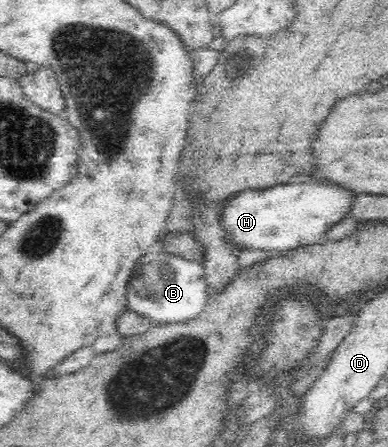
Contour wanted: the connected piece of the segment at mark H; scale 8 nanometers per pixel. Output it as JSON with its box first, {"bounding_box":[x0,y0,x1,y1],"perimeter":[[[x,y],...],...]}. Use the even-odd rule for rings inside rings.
{"bounding_box":[218,179,357,257],"perimeter":[[[309,179],[307,183],[277,185],[267,191],[245,191],[233,199],[225,213],[221,211],[218,215],[226,229],[225,240],[243,244],[245,249],[270,252],[275,257],[289,255],[293,250],[307,245],[315,245],[323,235],[327,235],[329,229],[351,215],[356,201],[357,193],[347,187],[331,181]]]}

